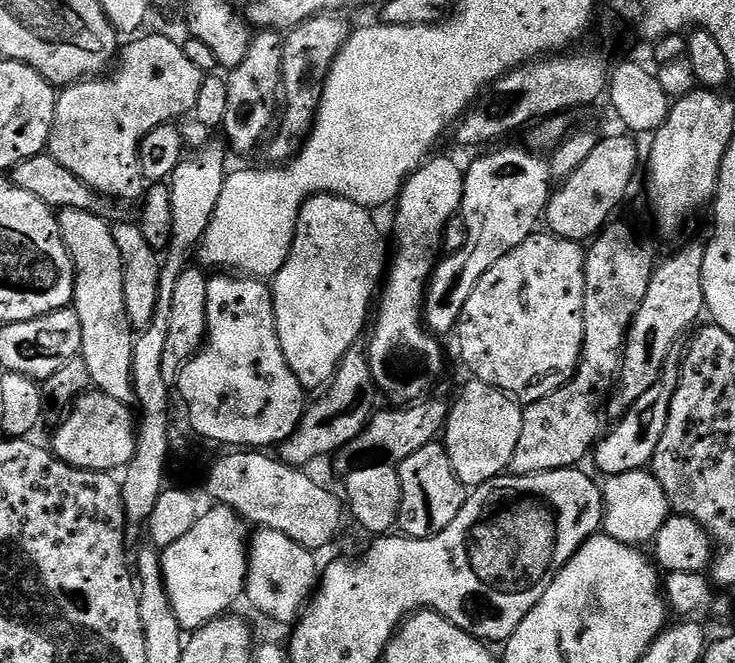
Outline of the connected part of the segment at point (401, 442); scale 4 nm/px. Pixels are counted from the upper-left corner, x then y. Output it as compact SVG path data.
M425 398L411 406L388 406L385 412L377 411L362 430L362 434L358 434L356 441L335 457L337 466L347 469L359 452L381 452L384 455L381 457L399 462L422 450L422 446L433 443L448 423L450 404L449 401L432 399Z

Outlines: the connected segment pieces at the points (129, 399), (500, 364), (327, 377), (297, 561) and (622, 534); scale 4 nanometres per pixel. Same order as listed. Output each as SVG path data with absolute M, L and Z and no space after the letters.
M65 208L59 213L60 233L64 239L66 250L72 255L72 264L76 268L76 285L72 295L72 304L78 314L78 322L82 322L82 359L86 362L86 370L90 370L93 385L118 402L131 405L136 399L136 391L132 385L132 346L134 329L126 314L126 298L124 297L124 263L122 254L118 254L118 242L114 242L112 224L100 216L90 214L86 210Z
M540 235L528 236L526 242L522 242L514 250L510 250L510 254L506 254L501 260L494 262L494 266L490 266L490 270L486 270L486 274L482 274L478 286L474 286L474 294L470 294L470 299L466 301L458 325L460 356L464 359L465 366L472 371L471 375L475 379L500 389L501 392L508 393L509 396L520 402L541 400L549 396L554 390L561 388L563 384L568 383L572 375L576 373L577 366L580 365L580 355L584 345L584 299L586 298L587 264L585 245L575 240L567 240L561 236Z
M321 194L319 196L312 196L300 208L298 214L298 222L296 223L296 233L294 234L294 242L290 246L290 254L284 259L282 270L271 281L270 287L272 289L272 301L274 302L274 314L276 315L276 333L280 339L282 346L282 354L286 358L286 362L290 366L290 370L294 370L294 374L298 378L298 382L305 390L323 389L325 385L331 381L332 377L336 375L336 368L342 362L344 355L357 347L360 335L363 337L366 332L366 325L370 320L370 309L374 304L374 297L377 295L378 289L382 284L382 277L386 272L386 256L384 260L384 236L380 233L380 228L376 225L376 220L371 211L362 206L358 206L354 202L350 202L341 196L329 196Z
M260 528L253 531L248 546L248 582L246 600L258 611L280 624L295 625L318 587L318 568L309 549L286 538L278 530Z
M641 470L609 476L603 481L602 491L604 493L603 535L623 544L651 545L656 539L658 530L662 530L670 515L668 495L666 490L662 490L656 475L651 471Z

